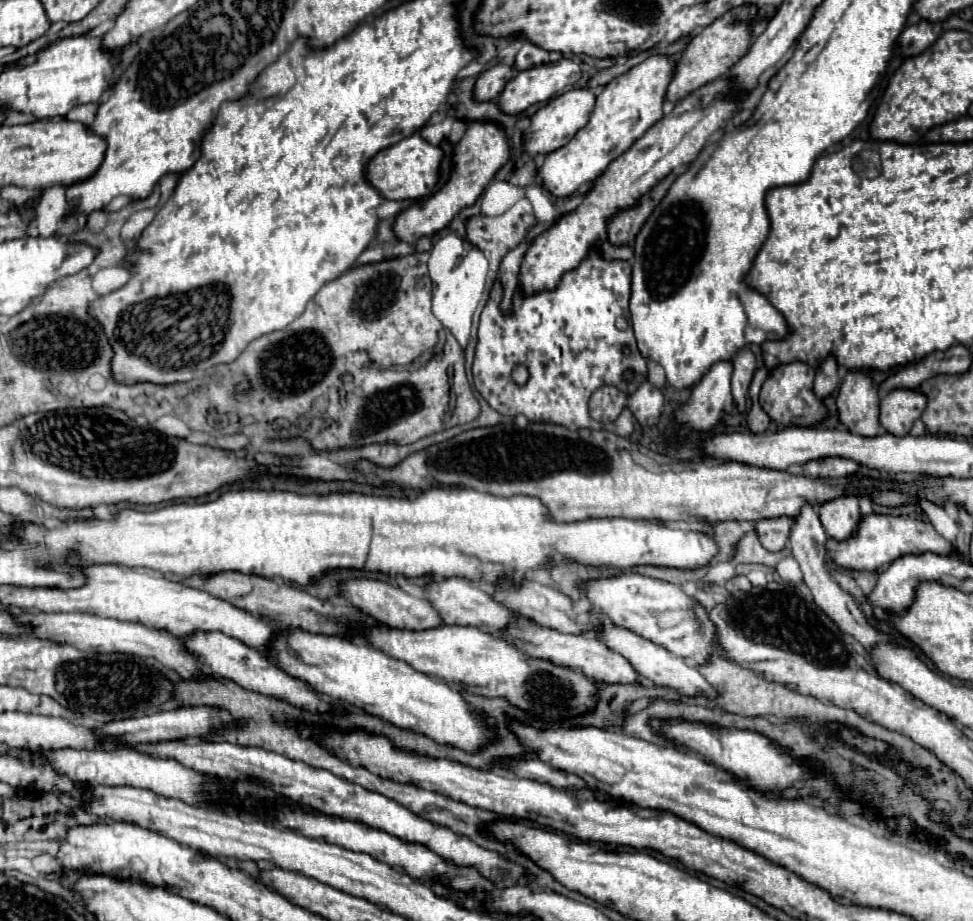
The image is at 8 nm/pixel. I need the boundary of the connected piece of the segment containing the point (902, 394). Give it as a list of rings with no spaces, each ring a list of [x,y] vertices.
[[[916,389],[890,391],[880,401],[880,425],[892,435],[906,435],[916,419],[920,419],[928,399]]]

